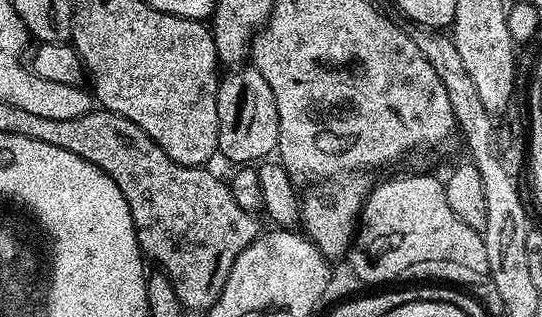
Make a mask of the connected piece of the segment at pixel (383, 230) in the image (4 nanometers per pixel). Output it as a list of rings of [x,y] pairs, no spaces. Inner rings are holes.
[[[399,176],[396,180],[387,180],[384,184],[379,184],[370,189],[367,193],[367,199],[363,201],[363,210],[359,214],[353,243],[345,257],[346,263],[351,263],[351,272],[359,280],[364,280],[367,284],[375,284],[371,286],[387,286],[390,280],[395,280],[398,276],[411,276],[414,272],[419,272],[422,268],[444,268],[452,285],[455,286],[474,286],[484,283],[489,276],[489,258],[487,257],[487,241],[483,239],[480,229],[473,226],[465,226],[465,222],[461,222],[461,218],[457,218],[457,214],[453,214],[453,210],[449,210],[449,202],[443,193],[444,181],[438,180],[435,176]]]

